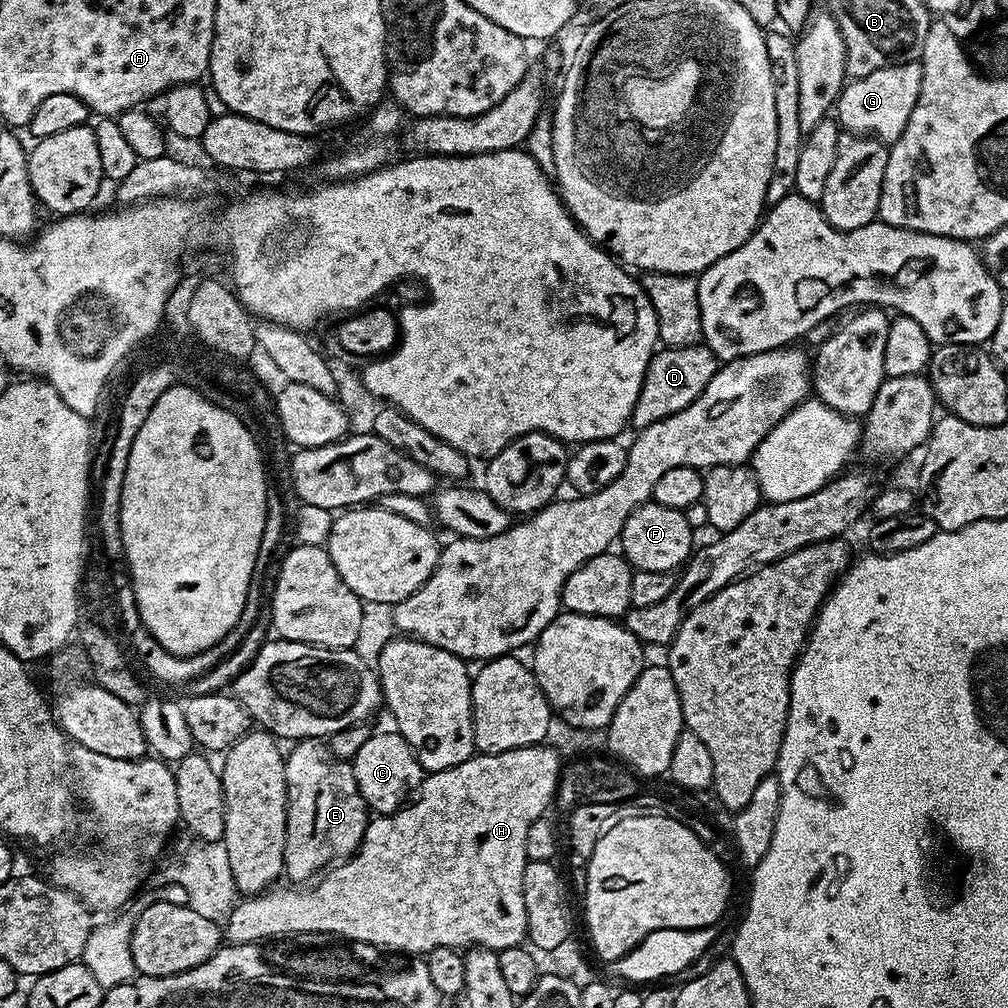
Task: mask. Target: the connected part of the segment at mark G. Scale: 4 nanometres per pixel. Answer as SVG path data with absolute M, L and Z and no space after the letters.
M917 62L915 64L891 64L889 68L874 70L874 74L849 79L838 101L838 109L840 108L838 123L841 129L848 134L871 134L877 140L895 142L904 133L910 114L918 102L923 77L923 63Z

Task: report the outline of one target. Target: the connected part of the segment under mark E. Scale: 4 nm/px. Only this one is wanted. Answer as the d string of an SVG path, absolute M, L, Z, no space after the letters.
M323 739L298 740L289 748L292 749L287 749L284 761L286 794L288 795L284 876L287 879L292 879L289 880L292 882L308 882L317 874L323 873L329 866L346 860L357 852L362 838L366 834L370 809L365 804L362 794L359 793L351 763L346 760L335 759L331 747Z

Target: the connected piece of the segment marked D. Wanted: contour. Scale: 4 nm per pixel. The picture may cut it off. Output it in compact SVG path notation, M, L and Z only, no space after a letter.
M707 343L691 344L681 348L667 346L659 349L647 361L644 369L644 383L640 386L638 402L632 411L630 421L633 429L639 430L654 422L664 420L668 416L678 414L686 406L690 406L710 386L710 378L722 367Z

